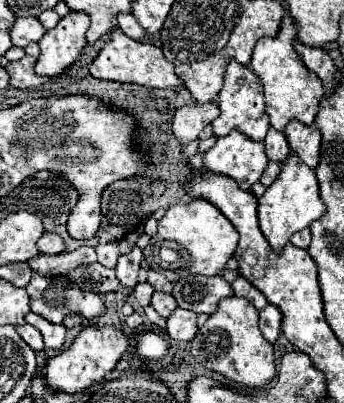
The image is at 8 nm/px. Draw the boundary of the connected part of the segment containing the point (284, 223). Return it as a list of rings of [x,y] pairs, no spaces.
[[[290,153],[288,161],[282,163],[278,179],[258,199],[258,223],[264,237],[268,239],[274,251],[280,251],[288,243],[292,233],[308,227],[314,219],[322,217],[324,211],[326,207],[318,197],[318,181],[314,169],[308,169],[308,165],[304,165],[300,157],[296,157],[296,153]]]

